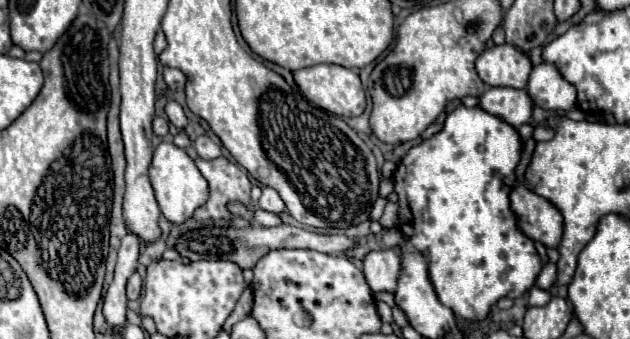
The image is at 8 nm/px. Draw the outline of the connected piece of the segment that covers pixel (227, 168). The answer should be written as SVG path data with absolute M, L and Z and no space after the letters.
M220 156L216 160L196 158L196 166L210 186L210 200L206 202L206 210L194 212L194 218L198 222L234 218L234 214L226 210L228 202L242 202L244 206L250 204L252 184L238 164Z

